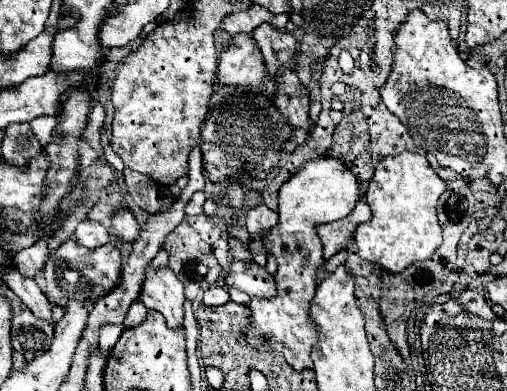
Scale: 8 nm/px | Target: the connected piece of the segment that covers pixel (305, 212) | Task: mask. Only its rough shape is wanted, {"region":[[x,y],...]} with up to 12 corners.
{"region":[[329,156],[279,190],[265,234],[277,298],[251,300],[245,340],[313,368],[309,318],[325,262],[315,228],[349,216],[363,184]]}

